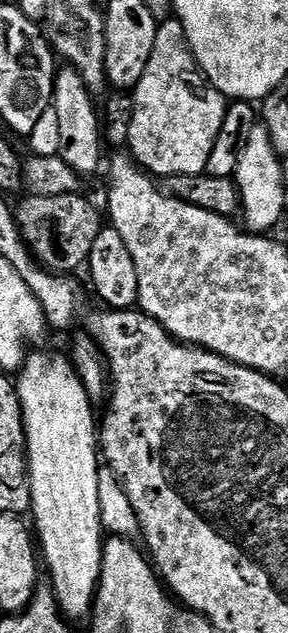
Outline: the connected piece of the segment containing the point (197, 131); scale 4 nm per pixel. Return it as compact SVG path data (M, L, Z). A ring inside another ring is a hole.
M178 18L160 23L149 66L133 90L133 99L135 113L127 144L135 163L155 178L206 173L229 104L223 93L208 86L207 77L199 71Z

